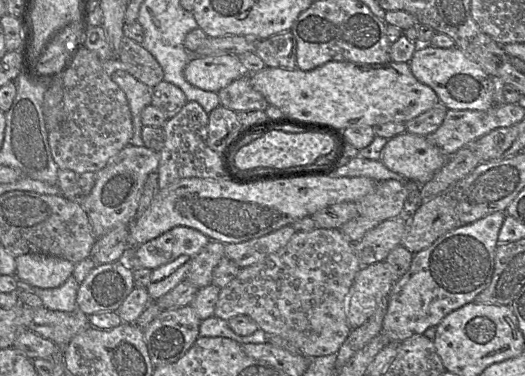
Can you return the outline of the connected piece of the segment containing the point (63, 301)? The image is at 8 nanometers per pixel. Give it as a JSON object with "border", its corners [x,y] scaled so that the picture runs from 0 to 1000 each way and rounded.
{"border":[[[139,734],[109,766],[80,769],[61,763],[36,745],[36,771],[46,771],[70,785],[82,803],[82,816],[116,830],[139,830],[147,824],[147,779],[152,755]]]}

